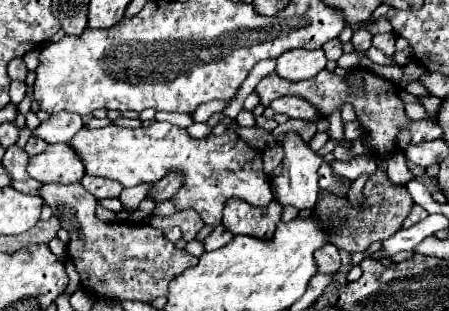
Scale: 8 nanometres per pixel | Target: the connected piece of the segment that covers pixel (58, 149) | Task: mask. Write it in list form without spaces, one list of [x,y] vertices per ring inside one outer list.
[[[52,144],[48,146],[46,152],[30,158],[28,174],[42,184],[48,182],[70,184],[80,182],[86,170],[80,156],[70,144]]]

